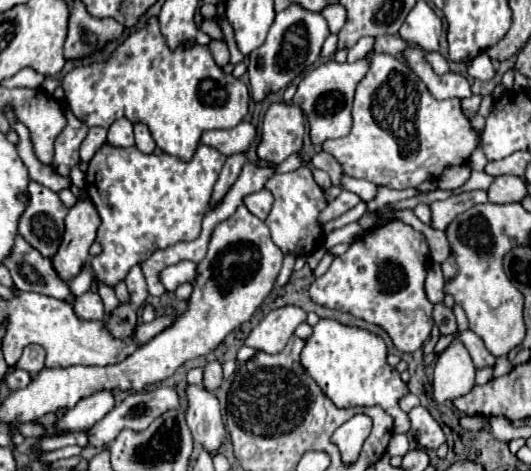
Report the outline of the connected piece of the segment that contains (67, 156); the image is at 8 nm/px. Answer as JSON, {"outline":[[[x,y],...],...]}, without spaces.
{"outline":[[[68,108],[64,110],[64,116],[68,120],[68,126],[58,134],[54,142],[54,162],[52,162],[52,166],[60,174],[68,174],[80,162],[78,148],[88,134],[88,126],[84,126],[84,122],[80,122]]]}

